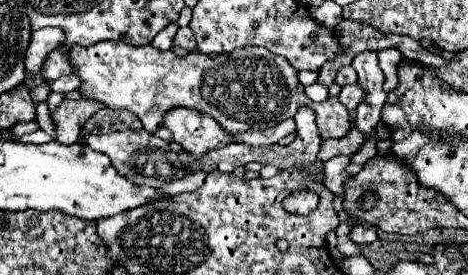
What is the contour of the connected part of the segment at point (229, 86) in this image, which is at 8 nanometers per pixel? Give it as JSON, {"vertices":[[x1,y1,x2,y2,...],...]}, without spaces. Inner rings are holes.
{"vertices":[[101,41,91,47,73,47,71,63,83,79,79,91,85,99,135,113,147,133,163,127,163,115,177,107,197,109,213,117,229,133,275,127,287,117,295,117,299,107,311,107,315,111,321,139,341,139,351,131,347,109,339,103,339,97,329,97,323,103,307,99,295,67,265,47,241,47,219,55,193,51,177,57,173,51,159,51,151,45,131,47,127,43]]}

